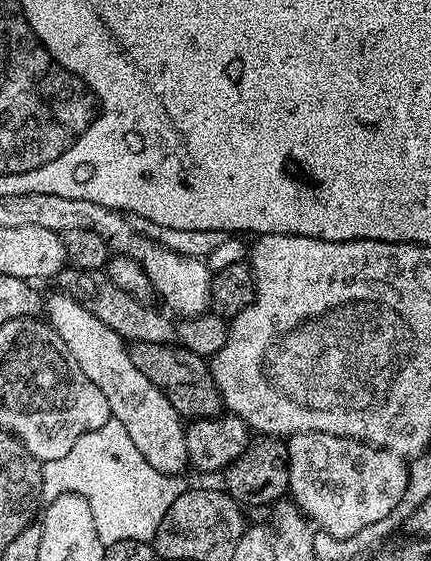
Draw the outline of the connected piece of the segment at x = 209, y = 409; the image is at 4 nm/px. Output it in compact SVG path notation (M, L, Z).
M129 342L132 363L143 375L148 375L164 395L168 395L168 403L176 407L183 419L195 417L216 417L223 412L222 396L216 387L216 379L212 379L212 371L207 358L183 349L177 343L136 343Z

